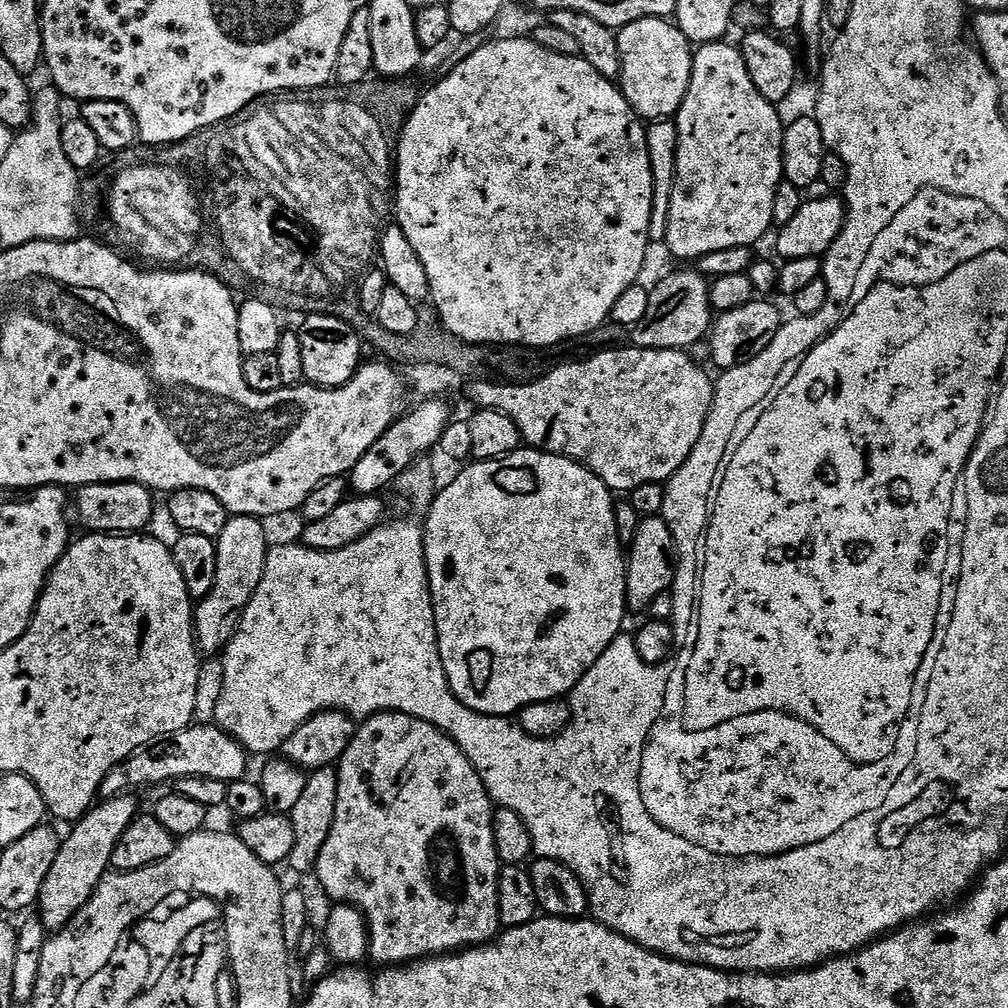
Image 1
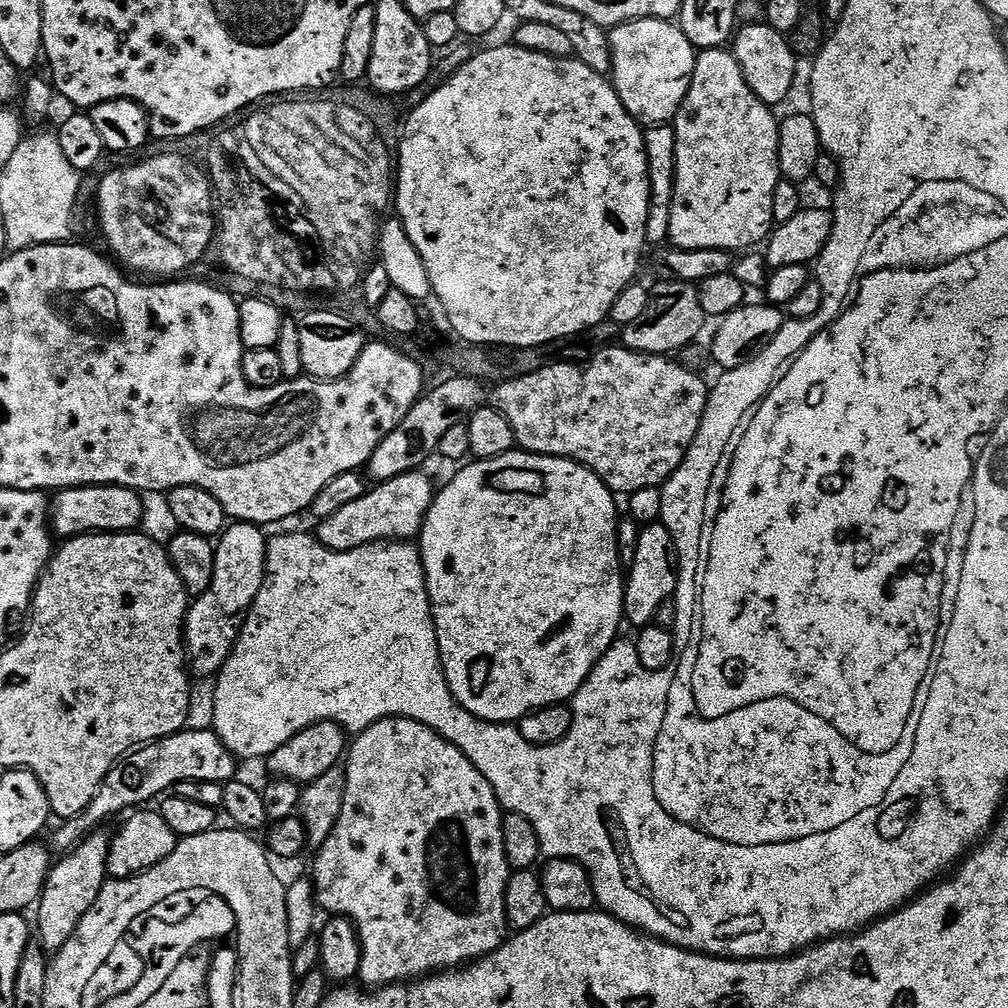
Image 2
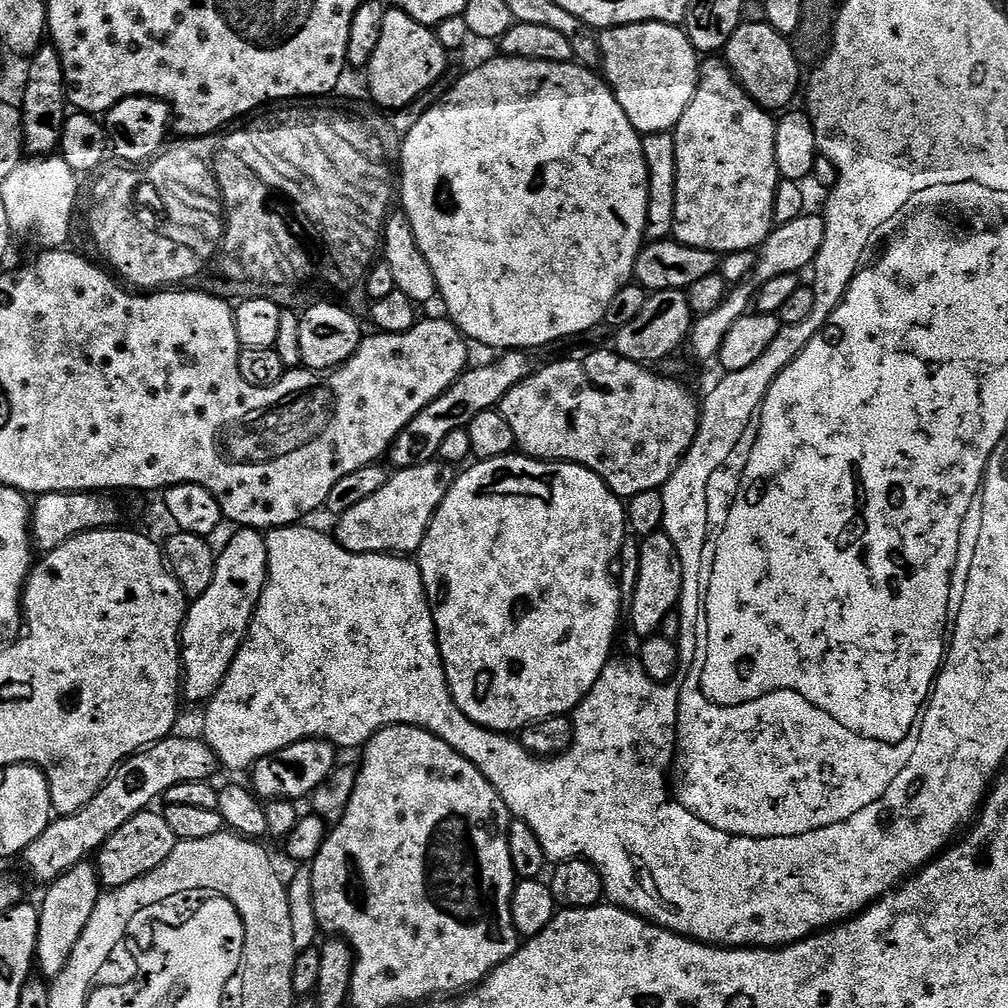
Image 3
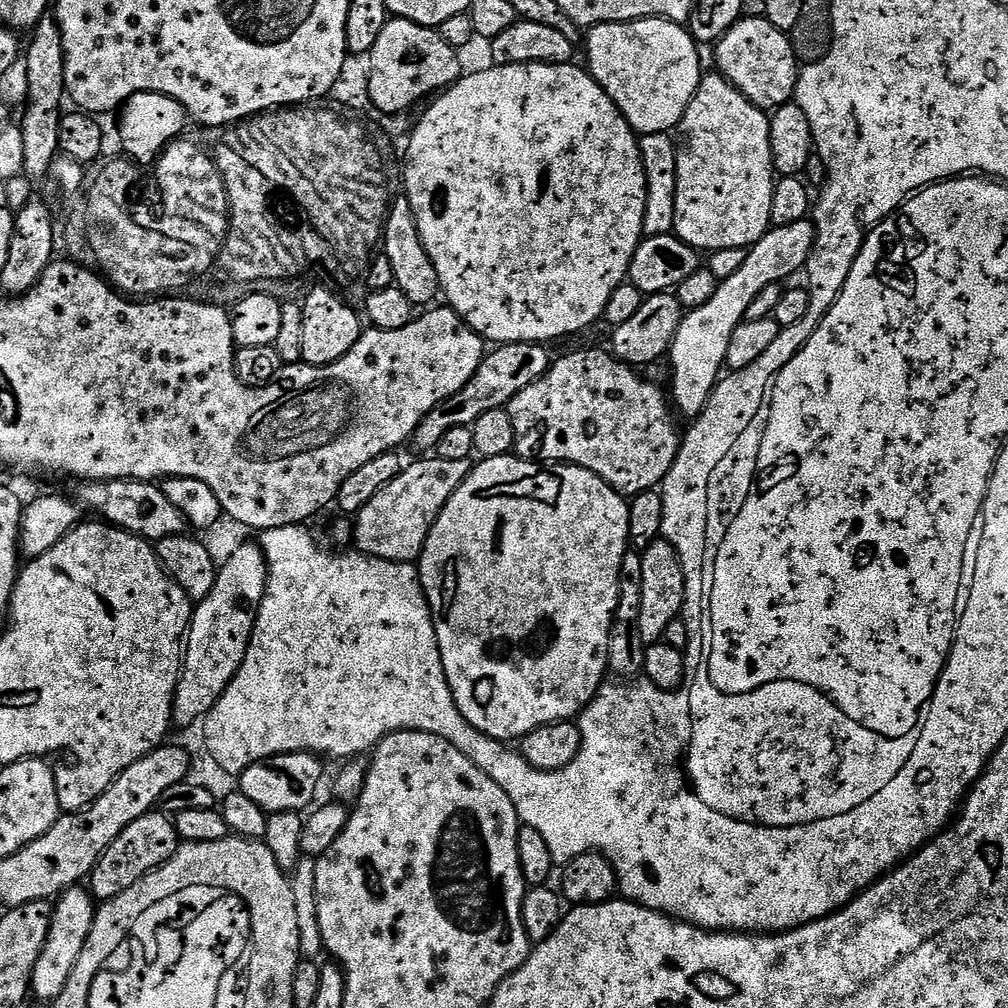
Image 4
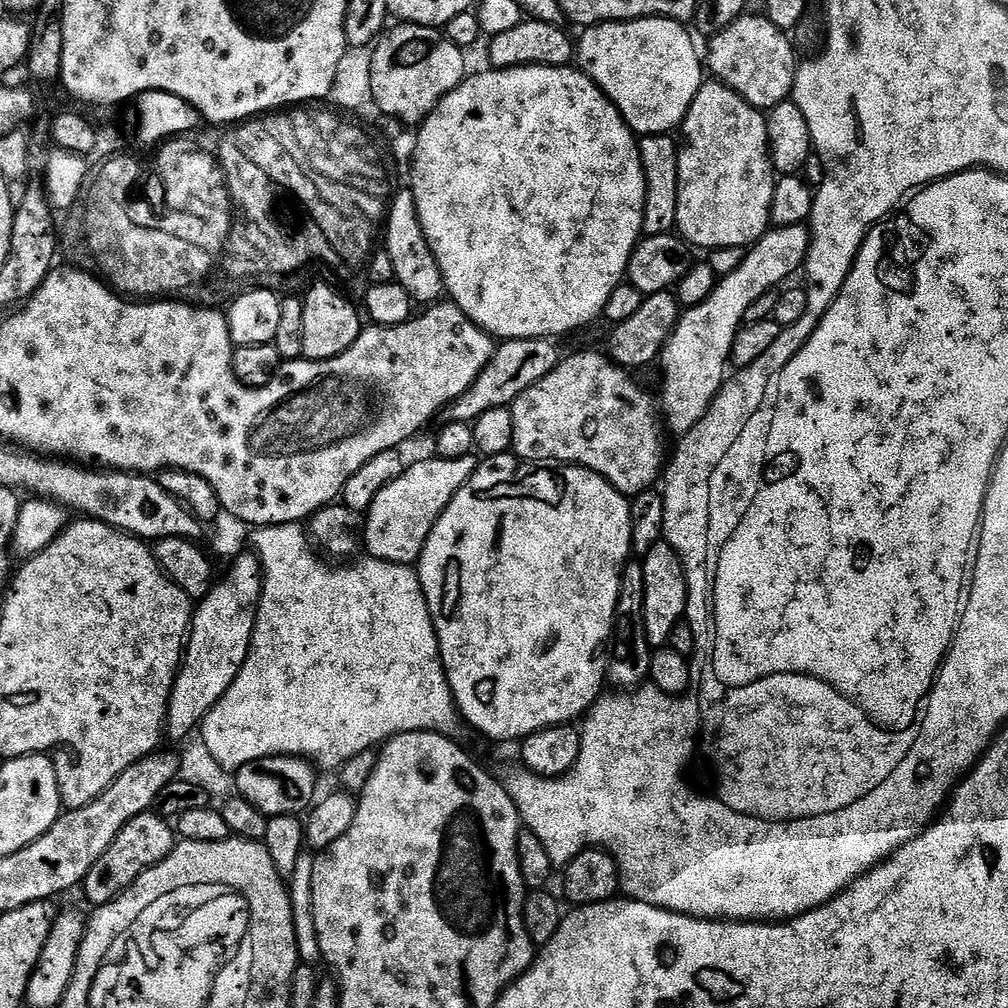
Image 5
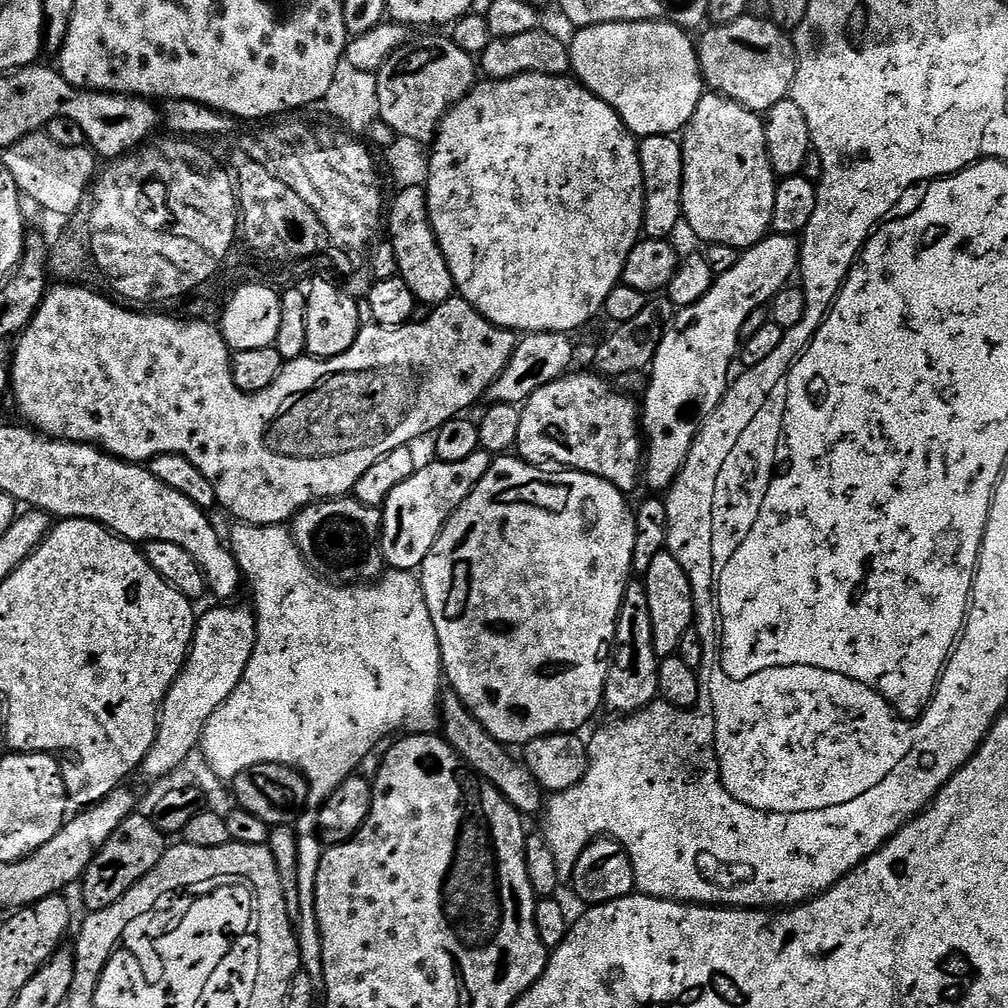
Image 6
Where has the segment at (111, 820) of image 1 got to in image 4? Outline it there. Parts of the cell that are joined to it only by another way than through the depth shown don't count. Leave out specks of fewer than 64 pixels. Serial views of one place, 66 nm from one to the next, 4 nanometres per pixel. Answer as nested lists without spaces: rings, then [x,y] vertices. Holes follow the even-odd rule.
[[[87,887],[67,888],[60,893],[52,910],[50,930],[46,934],[46,946],[42,946],[42,954],[38,954],[38,962],[34,962],[32,971],[33,997],[55,1002],[66,990],[66,982],[70,974],[74,974],[74,966],[78,966],[78,958],[86,946],[86,938],[90,938],[90,930],[94,926],[94,918],[98,904]]]

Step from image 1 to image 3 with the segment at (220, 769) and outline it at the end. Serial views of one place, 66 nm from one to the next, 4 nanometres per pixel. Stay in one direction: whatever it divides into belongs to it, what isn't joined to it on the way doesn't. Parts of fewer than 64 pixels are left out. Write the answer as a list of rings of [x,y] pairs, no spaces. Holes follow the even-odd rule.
[[[173,734],[167,740],[149,744],[147,748],[129,755],[86,807],[69,816],[53,819],[46,831],[34,838],[34,842],[30,842],[30,846],[22,853],[22,861],[40,886],[47,886],[66,874],[66,870],[85,863],[89,857],[99,852],[106,838],[114,834],[114,830],[126,826],[132,816],[155,805],[152,803],[159,801],[164,792],[170,790],[170,786],[195,780],[207,781],[212,778],[208,776],[215,774],[216,768],[216,755],[203,739],[187,740],[184,736]]]

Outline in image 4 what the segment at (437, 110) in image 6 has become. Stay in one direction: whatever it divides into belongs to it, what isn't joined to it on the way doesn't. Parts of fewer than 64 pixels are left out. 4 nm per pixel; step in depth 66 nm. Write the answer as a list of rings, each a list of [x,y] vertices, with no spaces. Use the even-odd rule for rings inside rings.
[[[389,19],[378,34],[369,58],[369,98],[377,113],[404,114],[419,100],[427,101],[453,85],[462,75],[457,49],[451,48],[434,28],[409,20]]]

